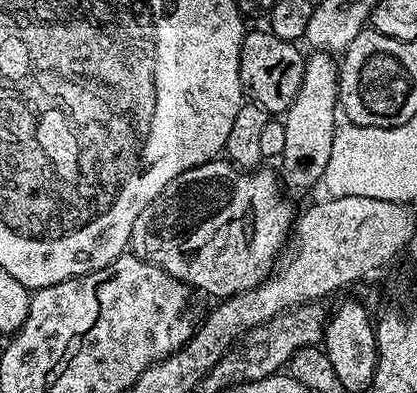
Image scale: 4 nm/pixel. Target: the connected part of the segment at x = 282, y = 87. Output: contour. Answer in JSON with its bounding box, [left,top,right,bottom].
[240,30,304,114]

